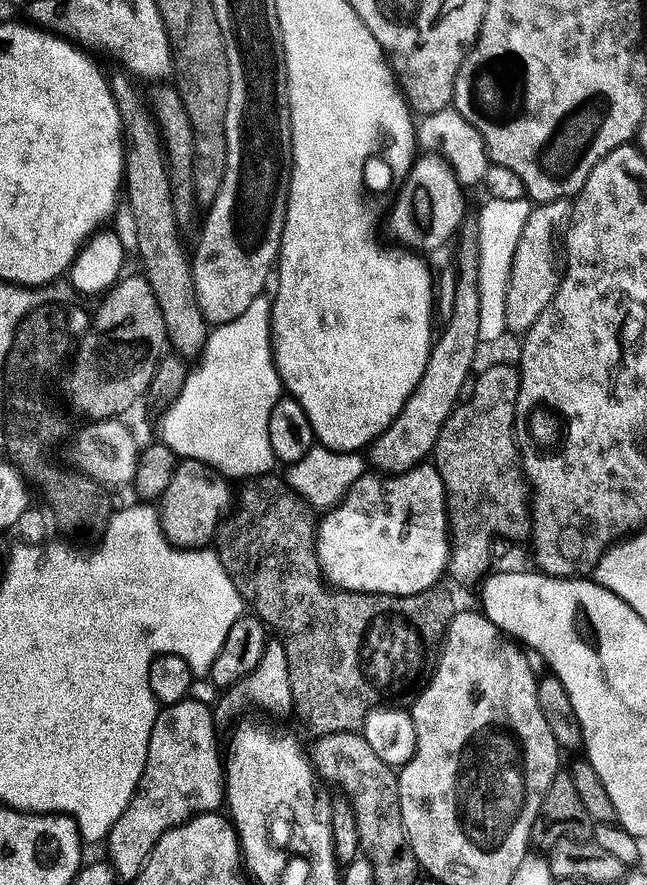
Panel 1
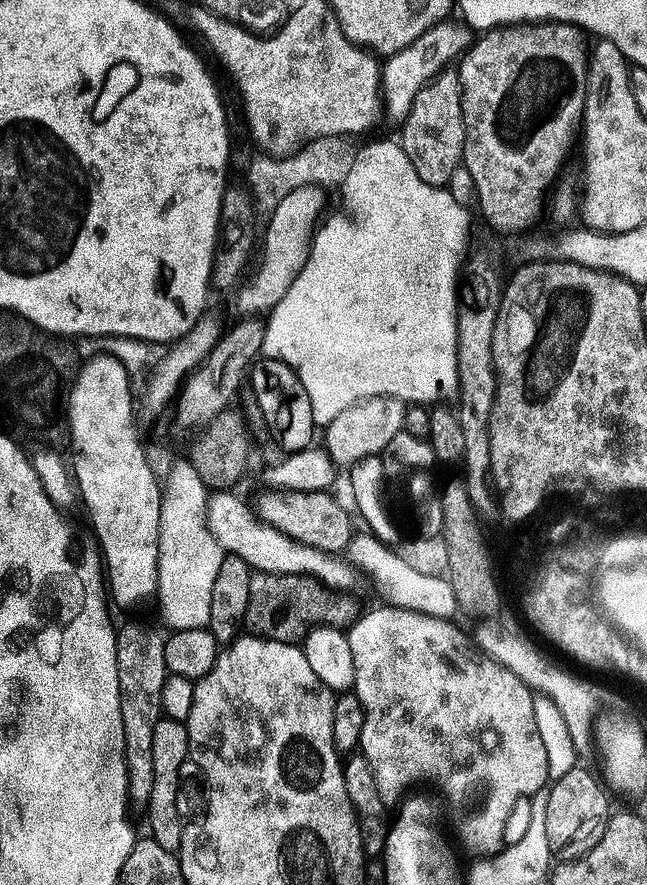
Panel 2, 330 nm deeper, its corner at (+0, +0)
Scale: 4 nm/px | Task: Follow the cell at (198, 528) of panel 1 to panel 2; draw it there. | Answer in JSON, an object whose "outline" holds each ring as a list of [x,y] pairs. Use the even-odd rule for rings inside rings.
{"outline":[[[269,491],[260,500],[258,517],[263,524],[289,536],[302,546],[333,554],[347,553],[354,537],[352,516],[327,491],[314,493],[292,492],[285,494]]]}

